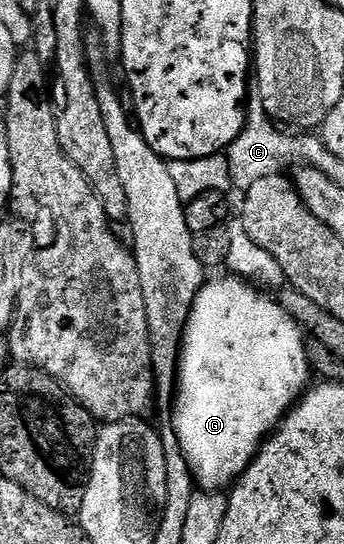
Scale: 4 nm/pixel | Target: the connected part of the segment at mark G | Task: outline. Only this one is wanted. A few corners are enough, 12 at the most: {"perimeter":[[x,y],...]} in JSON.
{"perimeter":[[239,278],[205,283],[175,433],[235,485],[309,387],[306,333]]}

